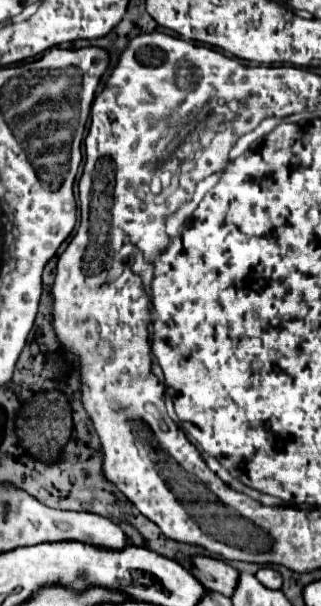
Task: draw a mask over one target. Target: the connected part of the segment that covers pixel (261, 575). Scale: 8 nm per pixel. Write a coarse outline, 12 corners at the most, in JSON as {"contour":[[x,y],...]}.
{"contour":[[260,567],[256,579],[268,589],[280,589],[282,577],[272,567]]}

